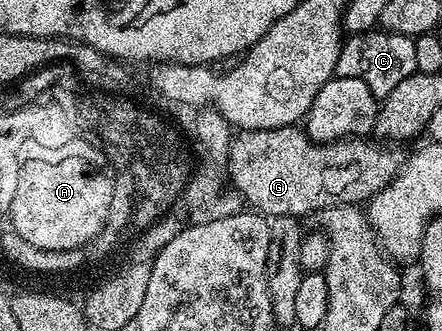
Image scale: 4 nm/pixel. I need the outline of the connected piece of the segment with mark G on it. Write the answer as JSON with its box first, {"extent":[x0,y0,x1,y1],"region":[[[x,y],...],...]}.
{"extent":[228,125,404,219],"region":[[[297,125],[271,130],[238,130],[230,139],[228,173],[230,172],[230,178],[234,181],[233,189],[243,199],[246,197],[257,213],[270,218],[292,216],[301,219],[302,214],[314,216],[329,206],[352,206],[373,198],[376,192],[389,186],[402,169],[404,154],[398,150],[401,149],[397,145],[371,140],[366,136],[341,138],[338,142],[313,142],[306,135],[305,129]]]}

